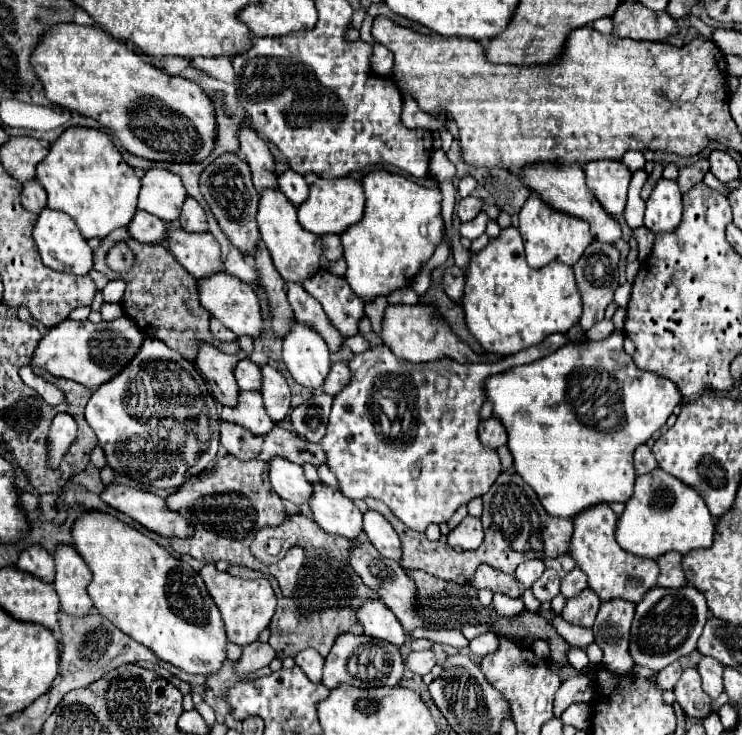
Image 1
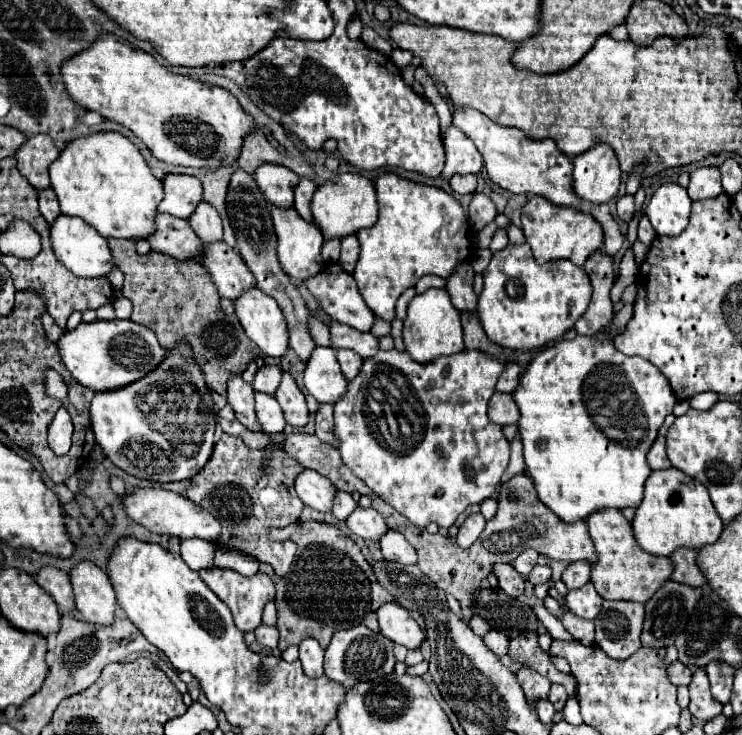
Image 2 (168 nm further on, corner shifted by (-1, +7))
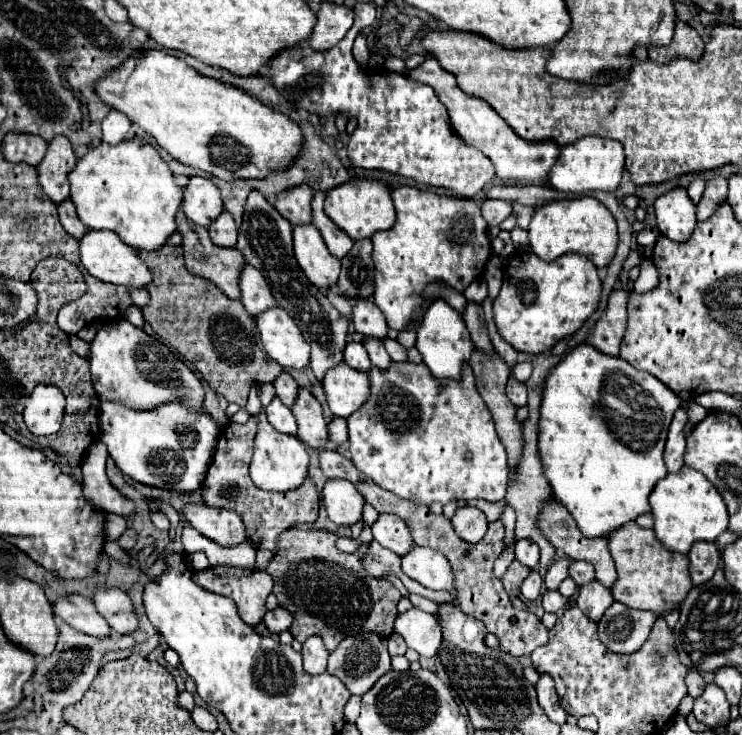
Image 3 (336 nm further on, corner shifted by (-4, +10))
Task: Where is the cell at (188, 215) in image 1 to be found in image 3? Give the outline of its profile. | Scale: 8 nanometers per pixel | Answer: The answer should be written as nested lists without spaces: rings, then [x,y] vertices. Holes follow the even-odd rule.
[[[223,210],[209,226],[209,236],[213,244],[223,246],[223,248],[233,248],[237,244],[237,226],[233,222],[233,216]]]

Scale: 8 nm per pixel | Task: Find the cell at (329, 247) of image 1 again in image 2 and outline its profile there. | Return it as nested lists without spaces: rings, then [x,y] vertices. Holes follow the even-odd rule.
[[[348,235],[342,239],[342,253],[340,253],[340,267],[344,267],[344,271],[348,275],[352,275],[354,265],[360,257],[360,243],[354,239],[354,235]]]

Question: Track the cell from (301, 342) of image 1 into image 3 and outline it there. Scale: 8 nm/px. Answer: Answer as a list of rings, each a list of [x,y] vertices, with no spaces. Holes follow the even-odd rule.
[[[339,362],[325,372],[323,394],[331,412],[347,418],[367,400],[367,372],[353,370],[345,362]]]

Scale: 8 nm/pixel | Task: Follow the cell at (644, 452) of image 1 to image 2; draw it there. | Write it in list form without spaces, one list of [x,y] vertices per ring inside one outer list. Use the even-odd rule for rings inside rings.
[[[660,435],[654,441],[654,445],[652,445],[650,453],[648,453],[648,465],[652,469],[668,469],[670,467],[668,455],[666,455],[666,437],[664,435]]]

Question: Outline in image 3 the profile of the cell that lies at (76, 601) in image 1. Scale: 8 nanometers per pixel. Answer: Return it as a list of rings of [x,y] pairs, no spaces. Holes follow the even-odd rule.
[[[101,586],[93,594],[97,612],[107,620],[109,628],[117,634],[131,634],[137,628],[137,616],[129,596],[119,588]]]

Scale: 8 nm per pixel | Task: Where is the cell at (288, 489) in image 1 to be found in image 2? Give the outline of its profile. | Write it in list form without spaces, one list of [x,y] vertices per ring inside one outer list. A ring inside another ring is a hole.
[[[306,469],[302,475],[298,475],[296,479],[296,493],[298,497],[312,509],[320,511],[320,513],[330,513],[332,505],[334,505],[334,497],[336,497],[336,487],[332,485],[330,479],[322,477],[316,471]]]

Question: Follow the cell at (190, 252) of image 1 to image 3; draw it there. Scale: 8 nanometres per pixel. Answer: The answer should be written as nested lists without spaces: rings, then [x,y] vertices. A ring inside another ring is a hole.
[[[243,266],[239,276],[239,290],[241,302],[251,316],[257,316],[259,312],[263,312],[263,308],[271,308],[271,304],[277,304],[271,296],[271,290],[267,288],[267,282],[263,280],[263,274],[253,266]]]

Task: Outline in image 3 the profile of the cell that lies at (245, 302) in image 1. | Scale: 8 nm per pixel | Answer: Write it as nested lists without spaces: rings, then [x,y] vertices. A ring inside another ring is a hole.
[[[279,306],[255,316],[265,352],[283,368],[303,368],[309,364],[309,344],[295,320]]]

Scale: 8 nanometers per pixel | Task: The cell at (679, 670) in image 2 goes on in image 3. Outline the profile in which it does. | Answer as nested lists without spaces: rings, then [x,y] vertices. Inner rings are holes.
[[[689,670],[689,672],[687,672],[685,684],[687,684],[687,688],[689,688],[689,696],[691,696],[691,698],[697,698],[699,692],[703,692],[703,688],[705,688],[705,680],[701,678],[701,674],[699,674],[697,670]]]

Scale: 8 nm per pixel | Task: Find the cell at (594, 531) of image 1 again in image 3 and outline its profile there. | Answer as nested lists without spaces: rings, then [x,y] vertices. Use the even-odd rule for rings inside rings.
[[[627,522],[607,536],[607,544],[617,566],[617,580],[611,586],[611,594],[617,602],[623,602],[631,608],[651,610],[661,616],[669,608],[679,606],[693,588],[687,572],[687,556],[665,550],[655,540],[651,530],[639,528],[635,522]]]

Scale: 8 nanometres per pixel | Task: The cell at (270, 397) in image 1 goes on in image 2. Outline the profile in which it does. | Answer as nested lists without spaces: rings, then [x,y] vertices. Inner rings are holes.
[[[288,373],[282,375],[282,383],[276,391],[276,401],[280,403],[288,425],[304,427],[308,423],[308,407],[306,407],[304,393],[296,387],[294,379]]]

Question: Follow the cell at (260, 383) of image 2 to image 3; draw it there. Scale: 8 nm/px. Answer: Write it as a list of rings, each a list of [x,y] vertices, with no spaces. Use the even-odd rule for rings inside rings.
[[[285,370],[285,372],[281,372],[281,374],[275,378],[273,388],[275,388],[277,398],[281,398],[281,402],[283,402],[285,406],[291,406],[293,400],[295,400],[295,392],[297,392],[299,386],[297,386],[297,382],[293,380],[293,376]]]

